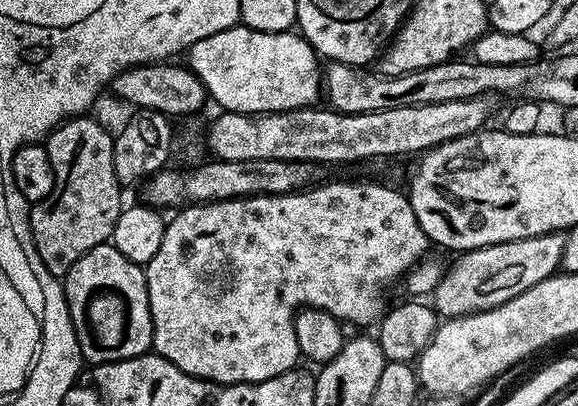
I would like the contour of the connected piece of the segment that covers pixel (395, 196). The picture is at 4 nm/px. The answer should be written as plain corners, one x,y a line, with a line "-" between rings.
344,179
341,183
325,181
307,191
298,191
290,195
251,195
245,199
223,199
217,203
198,203
177,210
173,219
167,220
162,245
158,253
144,267
144,276
148,286
150,317
152,318
152,347
155,354
166,361
178,365
182,373
190,373
199,379
211,383
257,383
270,377
293,370
296,359
301,358
298,349
298,337
294,333
296,312
306,307
320,307
336,319
345,323
375,324
385,314
384,290
392,282
408,274
421,259
425,258
430,244
418,217
414,217
412,203
403,190
383,187
380,183
351,183

